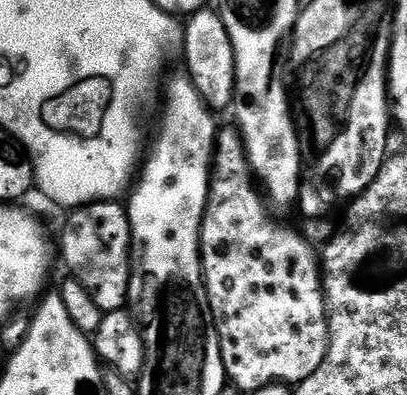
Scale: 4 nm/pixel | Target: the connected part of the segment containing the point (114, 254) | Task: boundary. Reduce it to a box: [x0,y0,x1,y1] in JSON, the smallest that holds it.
[63,200,131,311]

